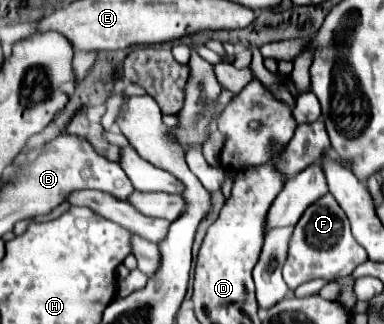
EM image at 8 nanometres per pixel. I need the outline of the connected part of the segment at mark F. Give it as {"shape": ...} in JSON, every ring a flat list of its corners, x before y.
{"shape":[[326,194,318,202,314,202,296,224,294,234,290,238,288,258,284,262,282,276,290,292,294,292,300,284,308,280,316,280,316,278,336,280,336,278,348,276,362,262,366,262,366,250,350,234,348,218,344,216,334,196]]}

